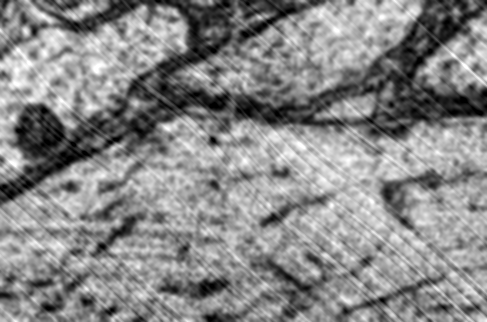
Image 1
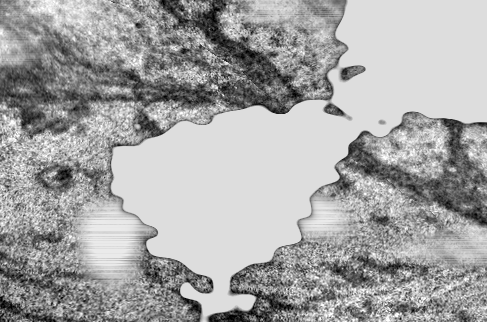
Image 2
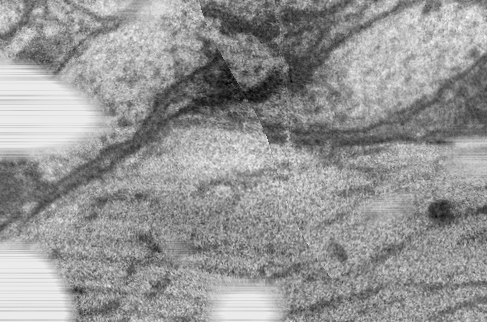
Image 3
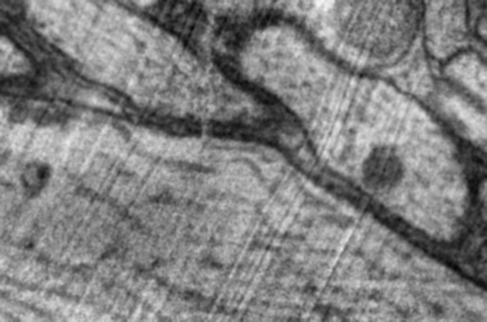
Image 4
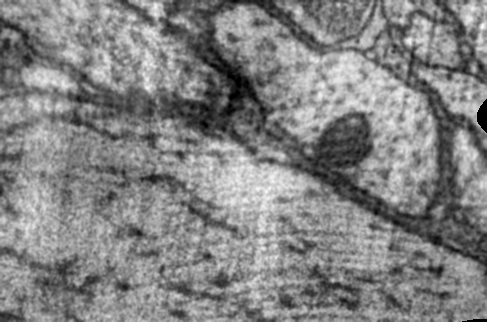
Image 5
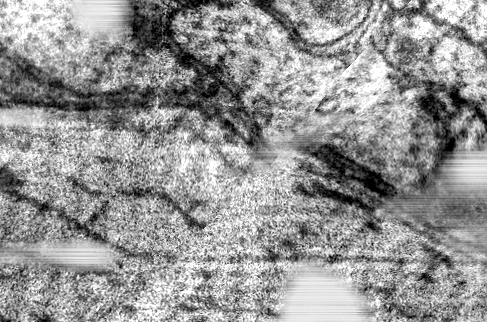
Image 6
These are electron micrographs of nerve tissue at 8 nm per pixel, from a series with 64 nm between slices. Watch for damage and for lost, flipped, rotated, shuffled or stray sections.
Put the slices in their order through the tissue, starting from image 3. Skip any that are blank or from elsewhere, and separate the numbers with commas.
3, 6, 2, 4, 1, 5

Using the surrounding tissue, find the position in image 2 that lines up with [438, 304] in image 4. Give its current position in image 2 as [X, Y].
[471, 267]

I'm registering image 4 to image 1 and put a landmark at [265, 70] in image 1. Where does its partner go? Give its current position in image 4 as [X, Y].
[176, 85]

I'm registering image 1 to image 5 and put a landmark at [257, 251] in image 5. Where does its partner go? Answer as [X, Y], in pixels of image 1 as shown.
[119, 257]

